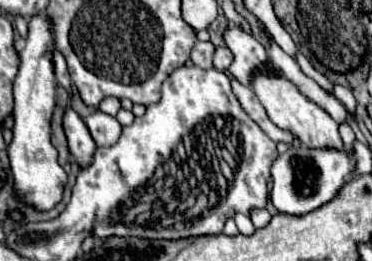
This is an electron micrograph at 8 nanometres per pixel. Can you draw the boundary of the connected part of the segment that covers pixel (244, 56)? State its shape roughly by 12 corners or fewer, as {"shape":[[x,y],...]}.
{"shape":[[239,25],[223,41],[235,57],[231,75],[249,85],[251,71],[269,61],[265,47]]}

